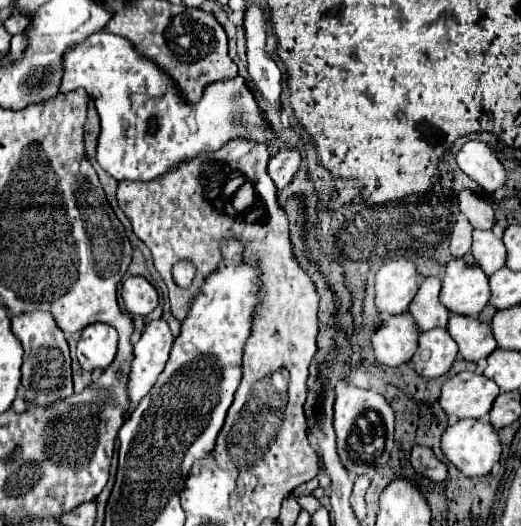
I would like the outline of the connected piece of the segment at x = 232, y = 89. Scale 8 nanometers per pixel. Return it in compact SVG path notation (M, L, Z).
M105 31L65 53L61 89L75 87L83 87L95 101L101 117L97 161L117 181L157 179L183 161L221 149L231 139L267 143L277 137L241 75L207 85L201 99L189 103L177 83L145 59L129 39Z

